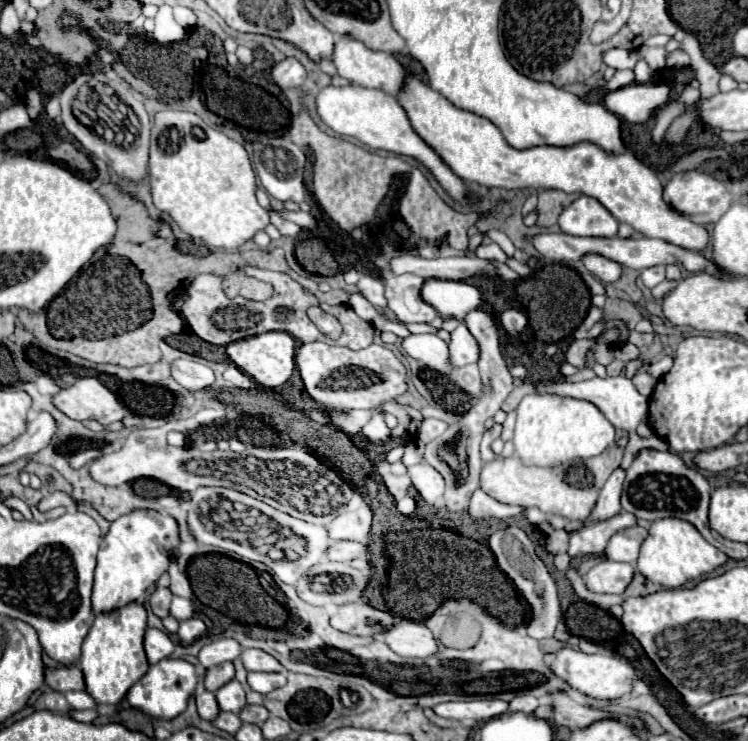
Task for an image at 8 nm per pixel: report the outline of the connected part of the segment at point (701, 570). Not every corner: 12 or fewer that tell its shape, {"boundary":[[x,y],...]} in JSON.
{"boundary":[[657,520],[637,570],[679,588],[729,560],[689,522]]}

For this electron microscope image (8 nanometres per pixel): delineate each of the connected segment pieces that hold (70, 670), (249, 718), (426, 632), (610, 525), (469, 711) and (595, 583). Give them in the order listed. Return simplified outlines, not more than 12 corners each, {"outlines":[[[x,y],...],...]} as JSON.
{"outlines":[[[79,666],[47,668],[45,682],[57,692],[85,690]],[[245,706],[241,720],[263,724],[271,714],[265,706]],[[399,620],[383,636],[399,656],[439,650],[425,624]],[[633,514],[569,532],[569,556],[601,556],[611,536],[637,524]],[[497,698],[443,702],[433,710],[443,718],[487,722],[505,714]],[[601,560],[585,584],[591,592],[623,594],[635,566]]]}

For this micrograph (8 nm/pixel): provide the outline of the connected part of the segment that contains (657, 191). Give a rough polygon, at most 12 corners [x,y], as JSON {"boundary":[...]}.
{"boundary":[[407,74],[397,102],[465,182],[597,198],[645,238],[705,250],[631,152],[511,148]]}

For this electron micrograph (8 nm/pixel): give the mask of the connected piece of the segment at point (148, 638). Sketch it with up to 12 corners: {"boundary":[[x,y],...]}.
{"boundary":[[147,628],[149,664],[169,658],[175,646],[163,630]]}

